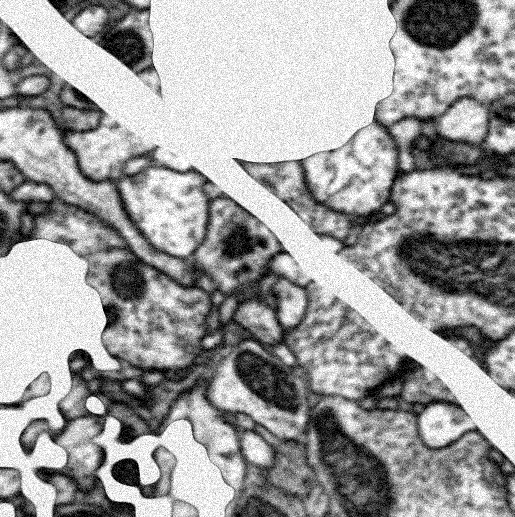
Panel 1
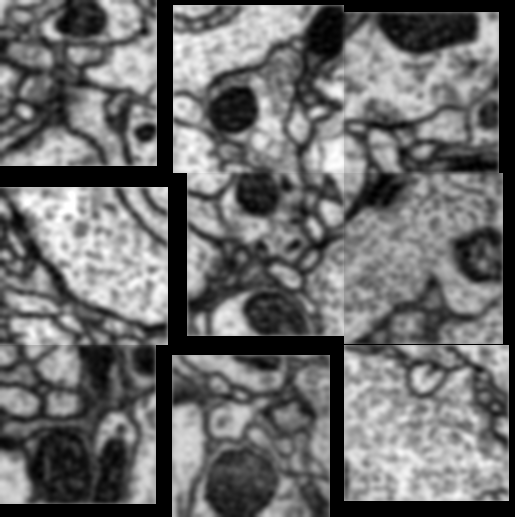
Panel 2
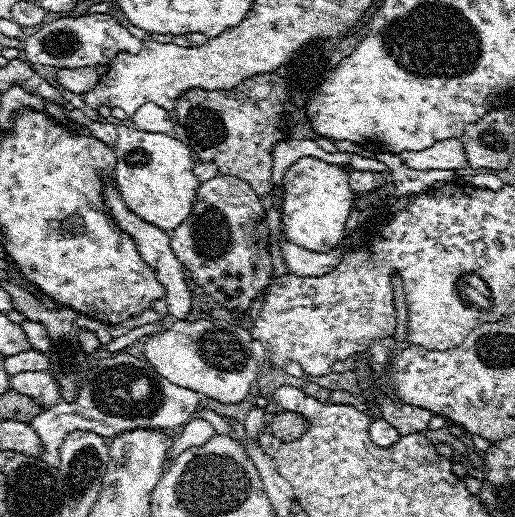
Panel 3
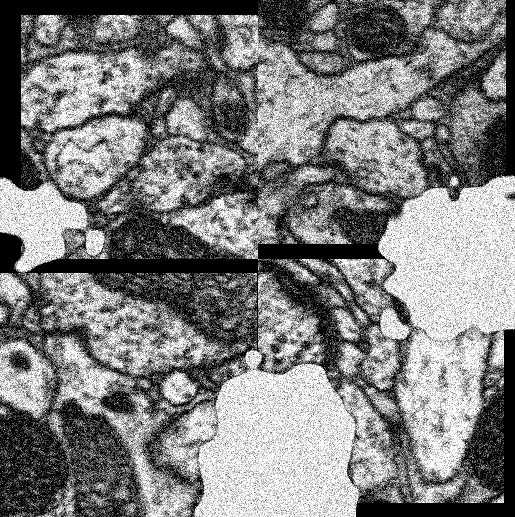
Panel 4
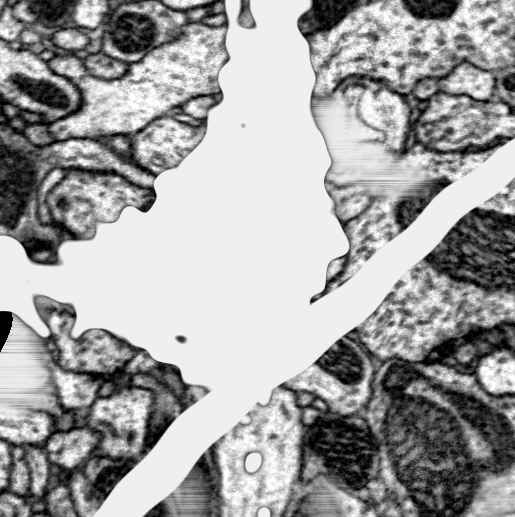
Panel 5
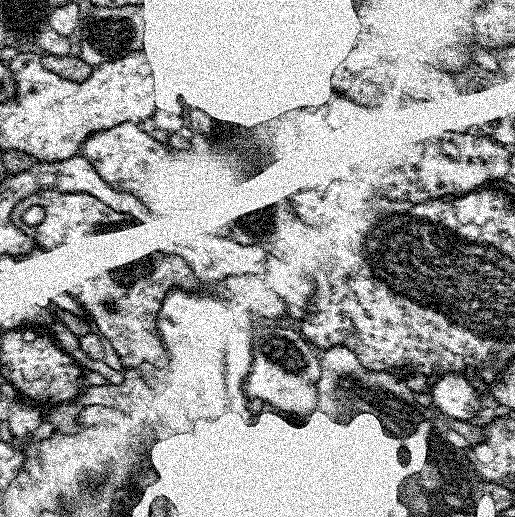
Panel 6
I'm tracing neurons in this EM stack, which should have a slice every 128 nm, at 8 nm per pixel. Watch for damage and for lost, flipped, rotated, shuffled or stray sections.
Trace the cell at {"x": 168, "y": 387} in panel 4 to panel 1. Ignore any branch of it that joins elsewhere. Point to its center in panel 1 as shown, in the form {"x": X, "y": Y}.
{"x": 439, "y": 424}

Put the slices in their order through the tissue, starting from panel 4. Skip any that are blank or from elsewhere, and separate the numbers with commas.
4, 6, 5, 1, 2, 3

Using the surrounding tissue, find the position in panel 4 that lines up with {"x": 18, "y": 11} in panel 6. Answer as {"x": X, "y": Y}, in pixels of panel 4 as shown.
{"x": 276, "y": 3}

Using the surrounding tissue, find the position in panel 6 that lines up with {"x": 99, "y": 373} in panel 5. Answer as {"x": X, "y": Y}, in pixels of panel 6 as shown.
{"x": 56, "y": 396}

